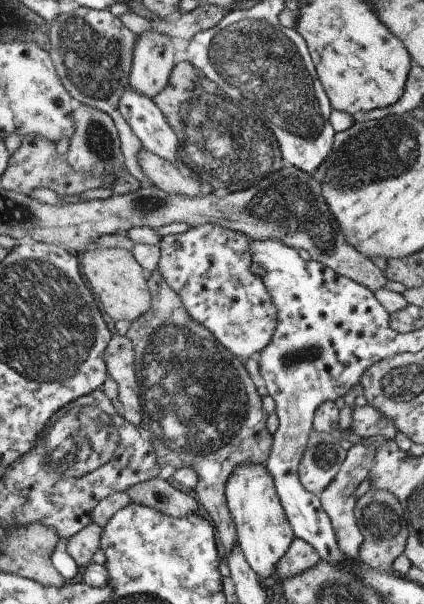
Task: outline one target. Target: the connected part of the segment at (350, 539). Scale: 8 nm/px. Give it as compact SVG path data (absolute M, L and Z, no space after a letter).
M364 440L353 444L348 451L346 451L346 457L341 465L339 474L333 478L333 482L323 490L320 497L321 506L327 513L327 516L331 519L335 531L335 540L337 540L337 546L339 550L343 552L343 556L349 558L349 562L357 564L357 566L363 566L364 563L359 559L359 548L363 544L363 533L359 530L357 522L355 522L354 508L356 500L355 490L357 486L367 479L369 471L372 468L373 460L375 458L376 447L373 444L367 444Z

